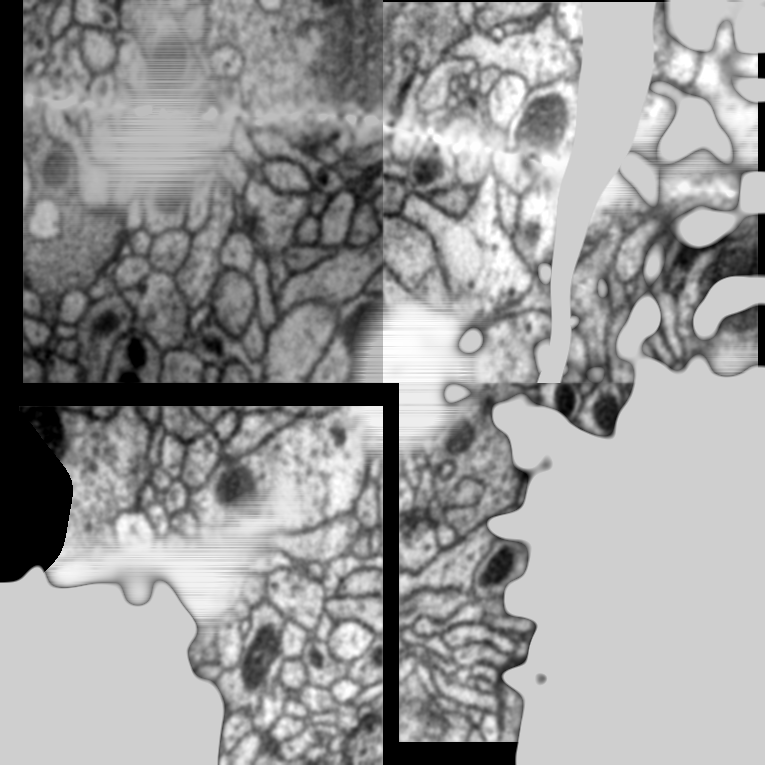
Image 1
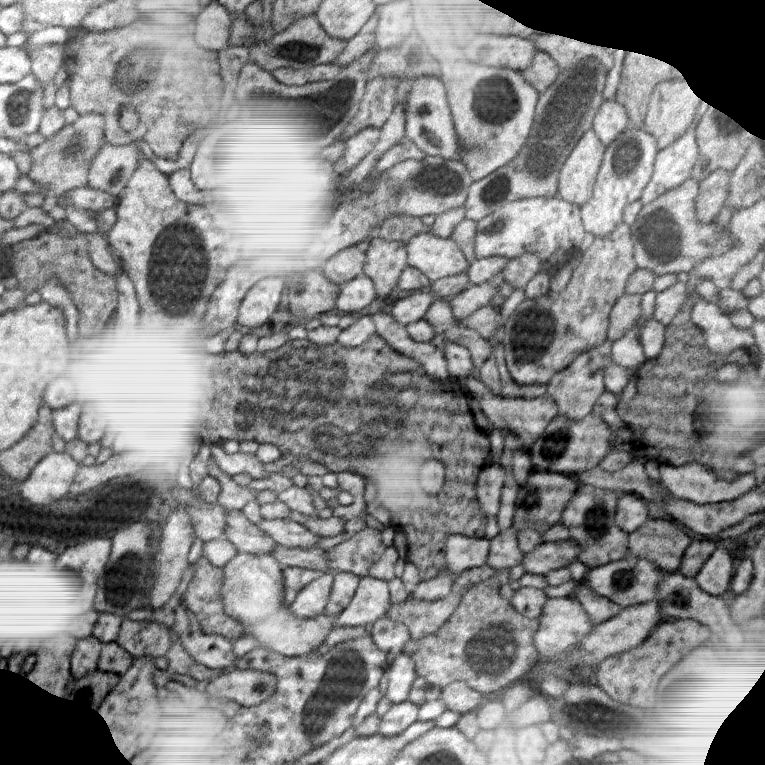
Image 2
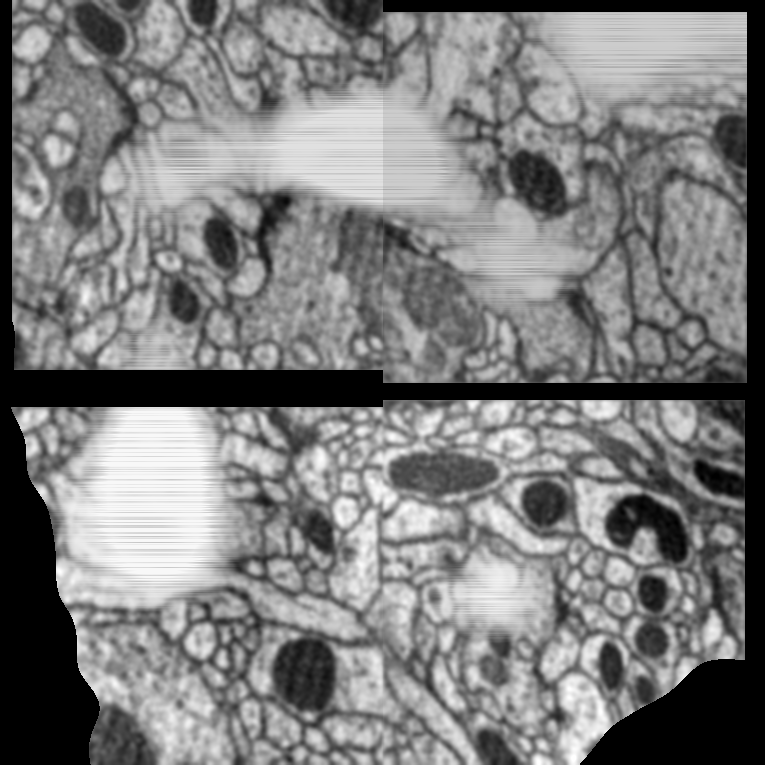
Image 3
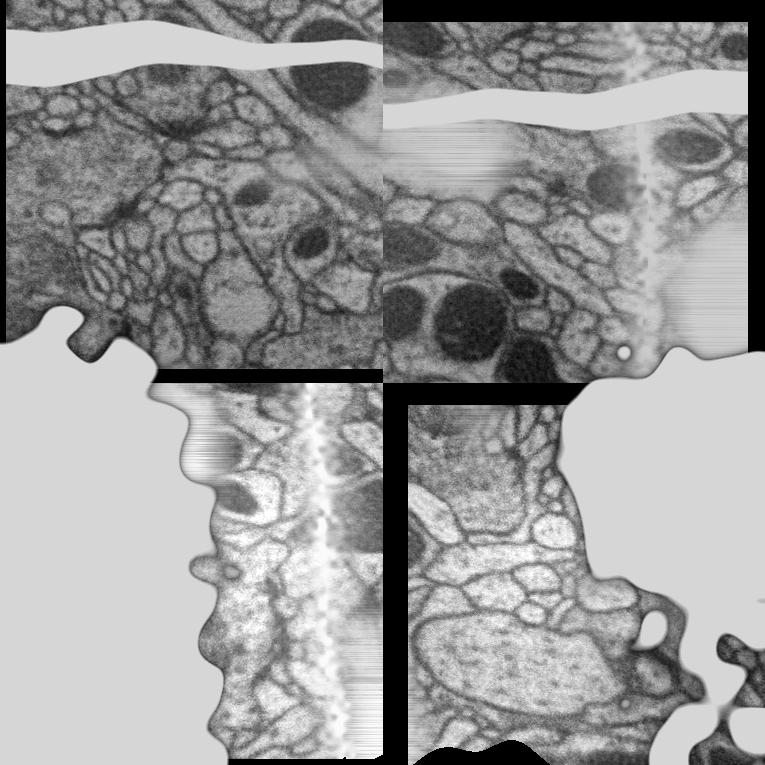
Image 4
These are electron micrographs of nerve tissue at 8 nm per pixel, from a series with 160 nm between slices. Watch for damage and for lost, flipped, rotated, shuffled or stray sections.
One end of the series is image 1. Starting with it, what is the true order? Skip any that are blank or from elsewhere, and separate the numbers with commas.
1, 3, 4, 2

